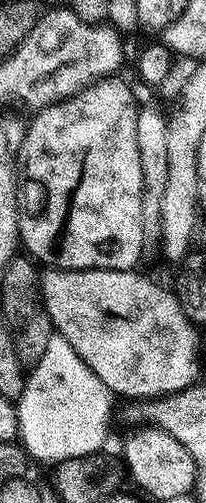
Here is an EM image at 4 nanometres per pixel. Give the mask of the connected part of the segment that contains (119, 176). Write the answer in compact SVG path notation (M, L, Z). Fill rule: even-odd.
M111 74L103 79L94 81L75 96L69 96L59 104L47 104L37 113L38 116L30 124L26 137L22 140L22 148L17 149L16 163L18 165L18 238L21 247L35 261L43 260L43 265L52 268L107 268L108 270L131 271L134 263L142 256L142 244L147 243L142 225L142 167L140 166L140 146L136 146L136 122L140 105L134 101L134 92L117 75Z

